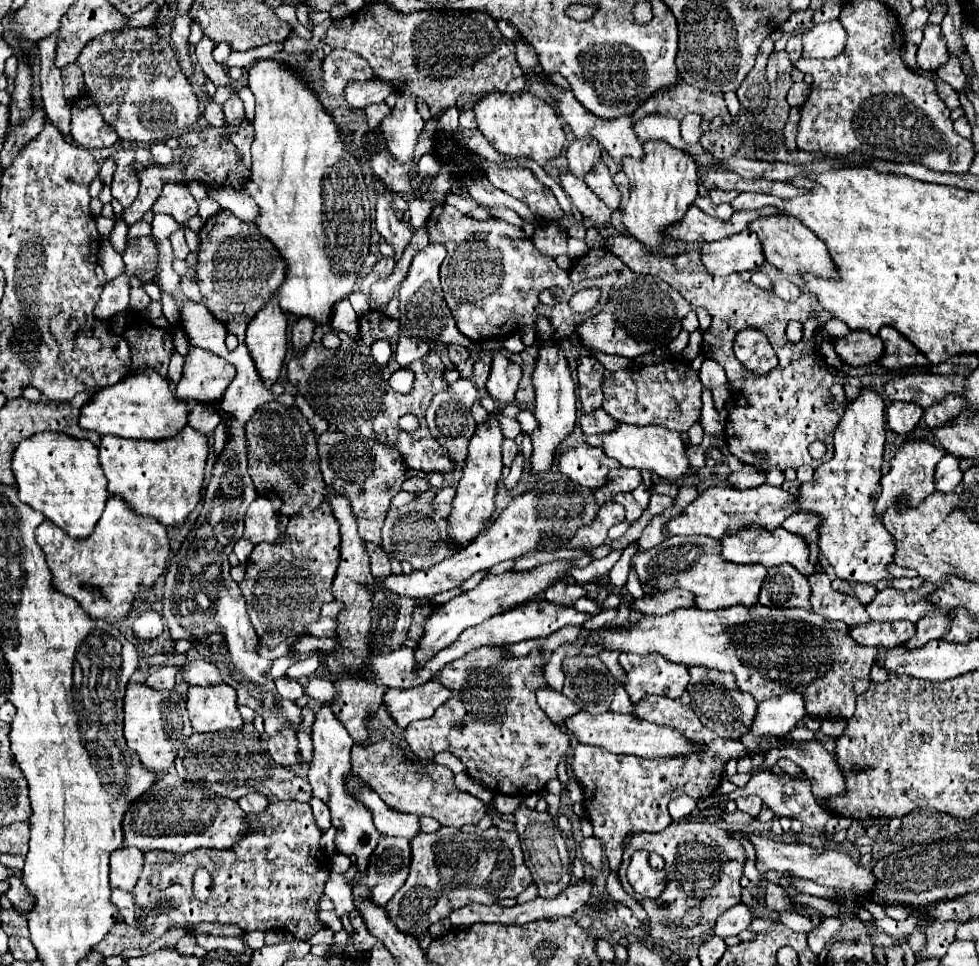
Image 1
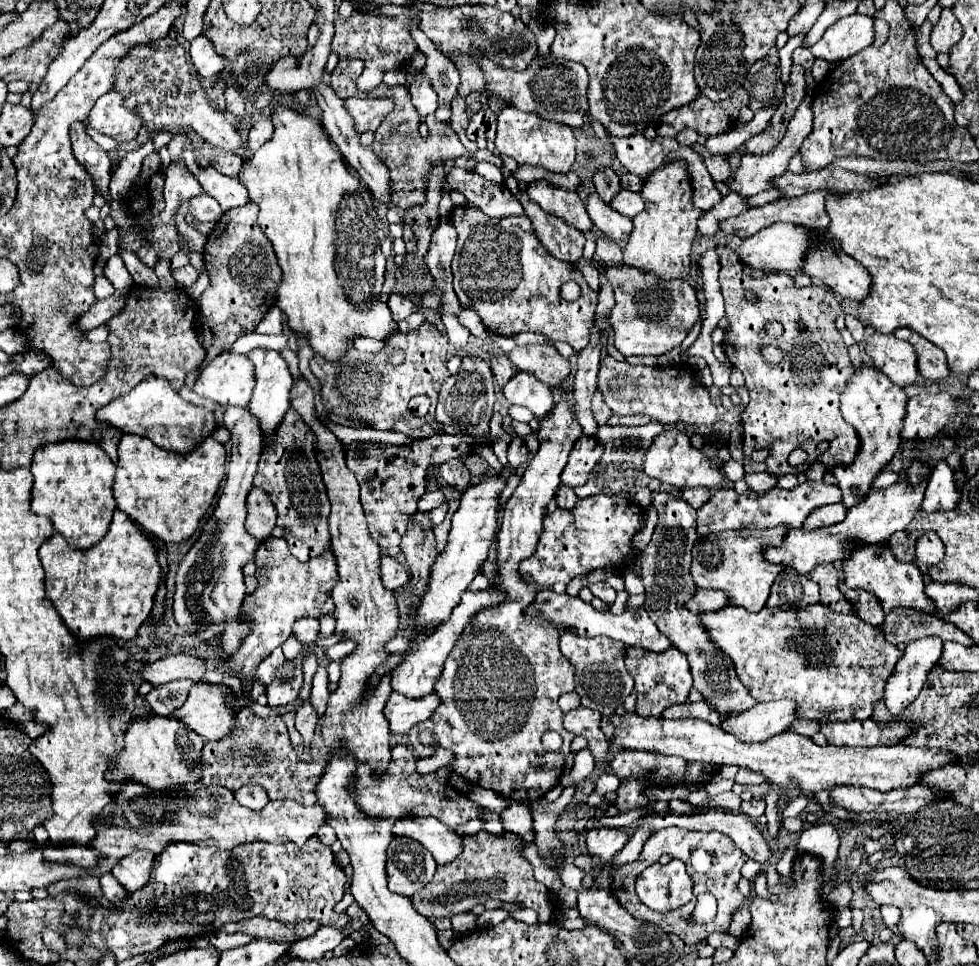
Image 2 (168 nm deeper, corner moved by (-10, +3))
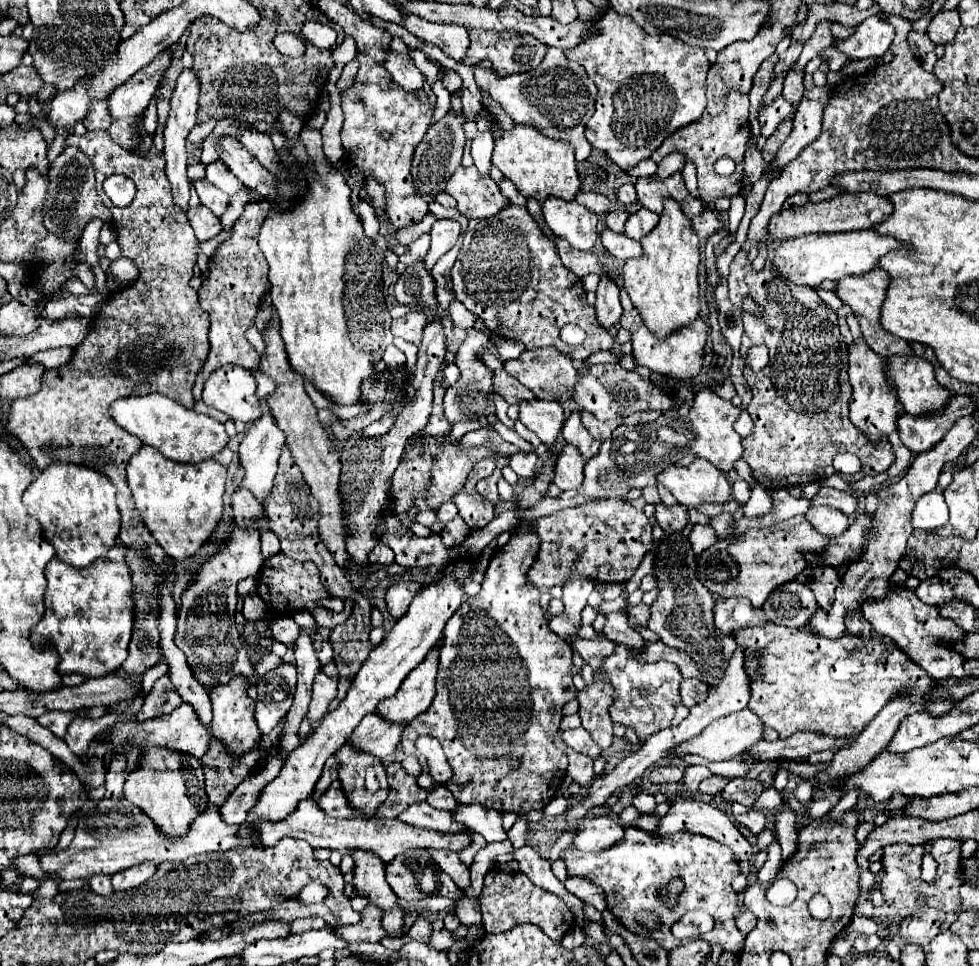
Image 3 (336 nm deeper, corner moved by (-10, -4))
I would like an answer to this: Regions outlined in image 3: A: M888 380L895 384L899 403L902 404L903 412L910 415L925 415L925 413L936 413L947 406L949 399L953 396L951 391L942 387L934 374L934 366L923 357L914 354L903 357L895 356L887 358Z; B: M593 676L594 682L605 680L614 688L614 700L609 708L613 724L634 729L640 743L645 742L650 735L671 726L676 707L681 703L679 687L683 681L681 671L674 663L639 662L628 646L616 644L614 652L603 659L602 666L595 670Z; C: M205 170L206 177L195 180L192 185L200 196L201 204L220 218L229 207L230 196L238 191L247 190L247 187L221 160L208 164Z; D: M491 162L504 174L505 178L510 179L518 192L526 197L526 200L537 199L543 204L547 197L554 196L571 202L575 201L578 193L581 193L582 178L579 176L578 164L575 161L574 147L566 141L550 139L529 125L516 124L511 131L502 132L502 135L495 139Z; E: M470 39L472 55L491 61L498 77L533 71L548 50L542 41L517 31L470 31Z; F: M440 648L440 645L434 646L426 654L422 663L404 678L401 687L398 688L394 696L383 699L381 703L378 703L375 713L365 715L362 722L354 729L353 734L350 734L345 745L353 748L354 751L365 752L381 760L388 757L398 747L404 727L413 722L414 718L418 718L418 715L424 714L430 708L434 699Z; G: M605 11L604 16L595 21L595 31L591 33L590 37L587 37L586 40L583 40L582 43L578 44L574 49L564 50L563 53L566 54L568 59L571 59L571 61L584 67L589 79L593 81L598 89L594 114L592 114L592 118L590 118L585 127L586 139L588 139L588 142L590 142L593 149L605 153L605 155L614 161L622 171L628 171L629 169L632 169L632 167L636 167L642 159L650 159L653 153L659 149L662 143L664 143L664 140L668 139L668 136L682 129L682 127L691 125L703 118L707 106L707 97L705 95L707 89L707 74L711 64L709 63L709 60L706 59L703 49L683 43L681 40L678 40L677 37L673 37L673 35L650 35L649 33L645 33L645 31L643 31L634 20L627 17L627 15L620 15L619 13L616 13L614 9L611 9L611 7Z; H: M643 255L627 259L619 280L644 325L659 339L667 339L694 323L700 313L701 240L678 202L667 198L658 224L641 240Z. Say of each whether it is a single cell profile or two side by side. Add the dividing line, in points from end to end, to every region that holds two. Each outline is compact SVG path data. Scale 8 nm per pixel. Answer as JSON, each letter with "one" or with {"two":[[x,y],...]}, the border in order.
{"A":"one","B":"one","C":{"two":[[205,177],[211,184],[229,196]]},"D":"one","E":"one","F":{"two":[[375,711],[381,717],[391,722],[401,723],[404,726]]},"G":"one","H":"one"}

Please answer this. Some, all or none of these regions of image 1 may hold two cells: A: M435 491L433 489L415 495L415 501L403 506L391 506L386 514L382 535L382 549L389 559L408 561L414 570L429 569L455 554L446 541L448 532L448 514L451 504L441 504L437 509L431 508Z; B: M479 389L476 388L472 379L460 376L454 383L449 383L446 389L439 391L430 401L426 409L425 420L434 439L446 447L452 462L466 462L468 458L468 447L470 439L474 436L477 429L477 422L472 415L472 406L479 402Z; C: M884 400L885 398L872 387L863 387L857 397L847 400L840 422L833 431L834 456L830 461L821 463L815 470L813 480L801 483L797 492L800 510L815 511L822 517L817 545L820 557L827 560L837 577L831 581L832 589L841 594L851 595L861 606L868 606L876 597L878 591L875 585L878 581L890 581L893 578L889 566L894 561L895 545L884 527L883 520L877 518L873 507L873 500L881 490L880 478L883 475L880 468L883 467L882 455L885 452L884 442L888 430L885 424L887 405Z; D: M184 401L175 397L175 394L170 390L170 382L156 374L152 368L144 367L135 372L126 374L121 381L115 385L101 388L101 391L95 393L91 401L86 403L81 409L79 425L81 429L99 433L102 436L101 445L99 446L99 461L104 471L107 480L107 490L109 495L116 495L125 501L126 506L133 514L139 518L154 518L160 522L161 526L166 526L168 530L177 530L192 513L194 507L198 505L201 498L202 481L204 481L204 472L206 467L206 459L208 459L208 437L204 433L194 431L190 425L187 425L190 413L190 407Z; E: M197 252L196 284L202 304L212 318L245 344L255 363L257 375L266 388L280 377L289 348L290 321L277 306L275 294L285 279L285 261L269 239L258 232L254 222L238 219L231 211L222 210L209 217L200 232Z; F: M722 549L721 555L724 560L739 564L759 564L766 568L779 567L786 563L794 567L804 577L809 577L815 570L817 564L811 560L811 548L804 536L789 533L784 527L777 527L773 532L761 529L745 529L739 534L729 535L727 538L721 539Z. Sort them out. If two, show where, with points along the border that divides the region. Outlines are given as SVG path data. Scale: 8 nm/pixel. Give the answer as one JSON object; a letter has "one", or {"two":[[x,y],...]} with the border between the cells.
{"A":"one","B":"one","C":{"two":[[837,579],[869,583],[874,586]]},"D":{"two":[[186,423],[170,438],[147,440],[128,438],[116,434],[104,434],[102,436]]},"E":{"two":[[274,299],[267,303],[247,324],[244,334],[245,343]]},"F":"one"}

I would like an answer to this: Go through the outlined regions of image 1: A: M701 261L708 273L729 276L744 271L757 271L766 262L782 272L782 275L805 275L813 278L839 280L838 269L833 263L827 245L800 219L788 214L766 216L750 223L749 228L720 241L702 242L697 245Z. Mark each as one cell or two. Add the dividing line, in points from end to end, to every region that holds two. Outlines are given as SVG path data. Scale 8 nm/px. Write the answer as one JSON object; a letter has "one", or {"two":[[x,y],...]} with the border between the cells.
{"A":{"two":[[748,228],[757,235],[763,255],[767,261]]}}

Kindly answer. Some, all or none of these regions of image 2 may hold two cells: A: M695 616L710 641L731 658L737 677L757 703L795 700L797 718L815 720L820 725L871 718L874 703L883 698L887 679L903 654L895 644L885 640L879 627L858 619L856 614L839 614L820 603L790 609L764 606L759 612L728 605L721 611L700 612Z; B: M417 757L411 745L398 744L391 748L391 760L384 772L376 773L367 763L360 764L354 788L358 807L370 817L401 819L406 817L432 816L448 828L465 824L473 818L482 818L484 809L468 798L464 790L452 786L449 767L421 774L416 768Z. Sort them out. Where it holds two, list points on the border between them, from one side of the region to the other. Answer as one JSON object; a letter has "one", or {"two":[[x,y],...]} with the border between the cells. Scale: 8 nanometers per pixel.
{"A":"one","B":"one"}

